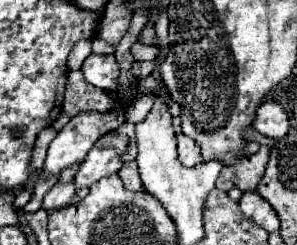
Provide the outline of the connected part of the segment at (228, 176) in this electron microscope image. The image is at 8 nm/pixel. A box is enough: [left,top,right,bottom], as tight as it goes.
[217,146,269,192]

